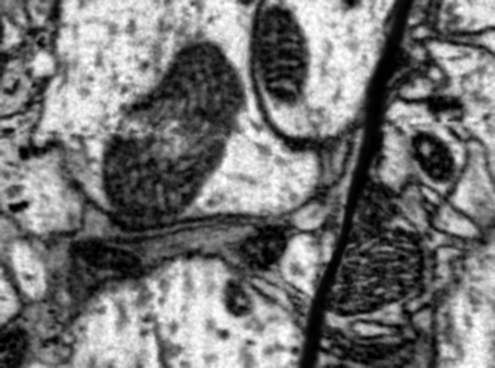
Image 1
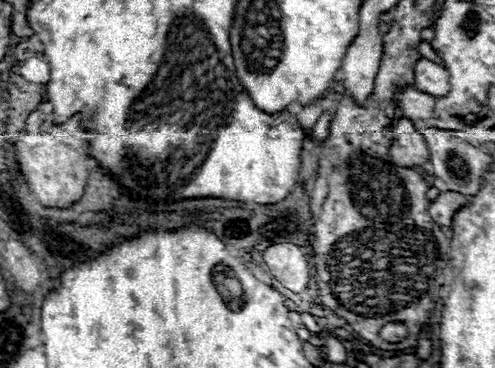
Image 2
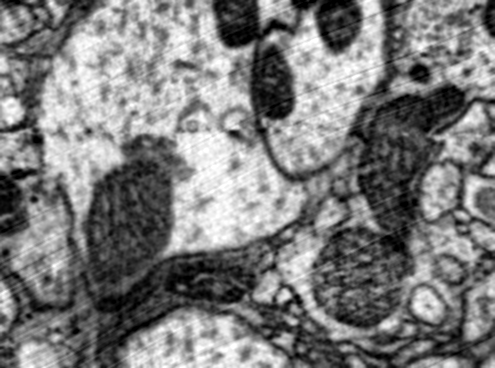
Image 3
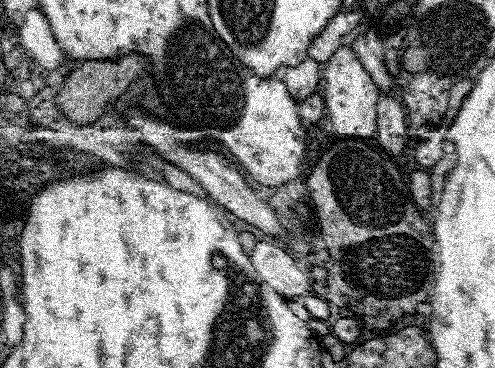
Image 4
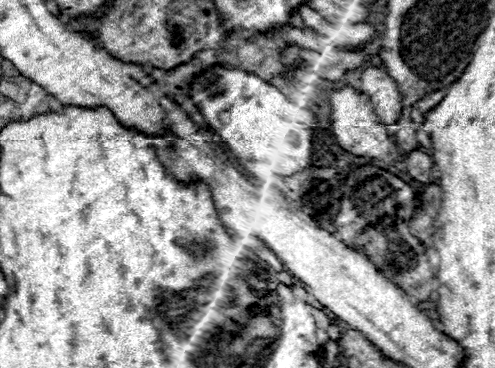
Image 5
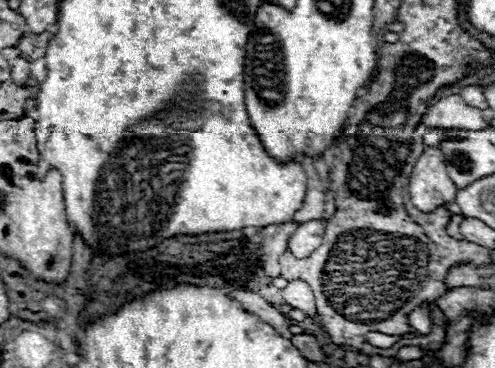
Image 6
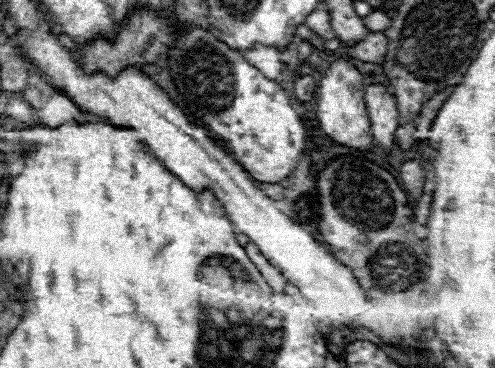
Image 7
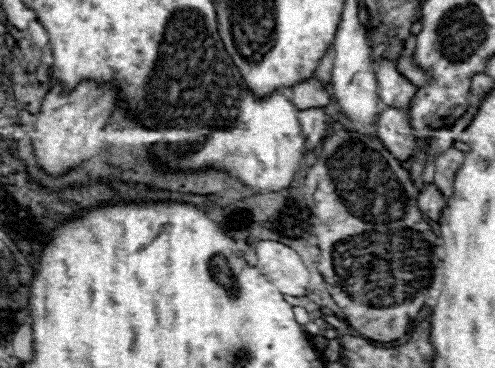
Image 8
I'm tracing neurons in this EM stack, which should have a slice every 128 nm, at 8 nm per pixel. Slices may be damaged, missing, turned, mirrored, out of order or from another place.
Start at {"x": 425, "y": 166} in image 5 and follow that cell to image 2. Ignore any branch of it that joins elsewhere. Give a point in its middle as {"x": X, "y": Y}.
{"x": 444, "y": 207}

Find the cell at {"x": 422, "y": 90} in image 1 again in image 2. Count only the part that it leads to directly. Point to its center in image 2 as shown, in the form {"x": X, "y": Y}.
{"x": 431, "y": 79}

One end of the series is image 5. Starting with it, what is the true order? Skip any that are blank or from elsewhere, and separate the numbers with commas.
5, 7, 4, 8, 2, 1, 6, 3

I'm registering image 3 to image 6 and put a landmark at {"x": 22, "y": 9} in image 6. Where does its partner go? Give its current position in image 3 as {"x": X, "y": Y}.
{"x": 22, "y": 14}

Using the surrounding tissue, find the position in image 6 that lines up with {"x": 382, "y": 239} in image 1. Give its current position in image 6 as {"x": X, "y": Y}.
{"x": 392, "y": 241}

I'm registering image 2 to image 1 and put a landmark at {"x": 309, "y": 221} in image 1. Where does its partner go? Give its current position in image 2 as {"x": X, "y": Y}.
{"x": 297, "y": 220}

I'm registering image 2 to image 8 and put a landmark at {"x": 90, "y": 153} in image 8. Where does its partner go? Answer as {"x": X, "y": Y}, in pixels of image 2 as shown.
{"x": 94, "y": 155}

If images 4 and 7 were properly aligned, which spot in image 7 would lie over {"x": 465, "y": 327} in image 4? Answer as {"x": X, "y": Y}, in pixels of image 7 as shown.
{"x": 470, "y": 326}

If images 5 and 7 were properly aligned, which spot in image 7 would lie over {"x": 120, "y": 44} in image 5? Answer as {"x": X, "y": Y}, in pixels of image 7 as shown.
{"x": 118, "y": 36}

